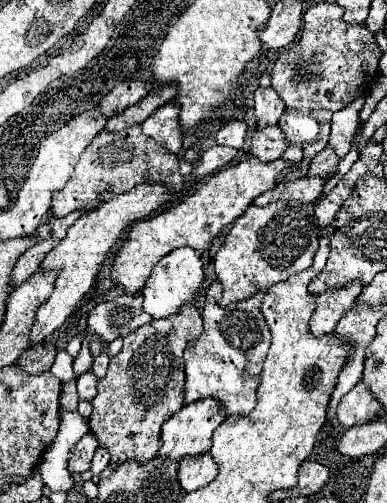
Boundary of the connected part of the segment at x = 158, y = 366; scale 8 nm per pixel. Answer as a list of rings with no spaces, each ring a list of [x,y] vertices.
[[[192,301],[182,307],[178,315],[142,325],[124,337],[124,347],[120,355],[110,361],[108,375],[98,381],[98,395],[92,401],[94,413],[90,417],[90,431],[98,443],[110,451],[110,465],[102,471],[102,477],[108,477],[128,459],[146,463],[158,455],[162,423],[184,405],[182,387],[186,377],[182,355],[200,335],[202,317],[196,301]]]

